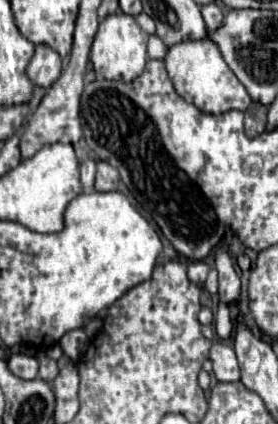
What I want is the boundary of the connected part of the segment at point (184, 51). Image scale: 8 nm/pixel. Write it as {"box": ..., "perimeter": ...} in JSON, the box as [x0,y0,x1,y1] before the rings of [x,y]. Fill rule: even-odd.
{"box":[165,39,251,115],"perimeter":[[[209,39],[201,41],[187,41],[187,43],[177,43],[169,47],[167,57],[165,57],[165,67],[169,73],[169,79],[173,81],[175,91],[189,103],[193,103],[197,109],[211,113],[211,115],[221,115],[231,109],[247,109],[251,105],[251,99],[245,91],[245,87],[239,83],[235,73],[227,67],[223,61],[217,45]]]}

